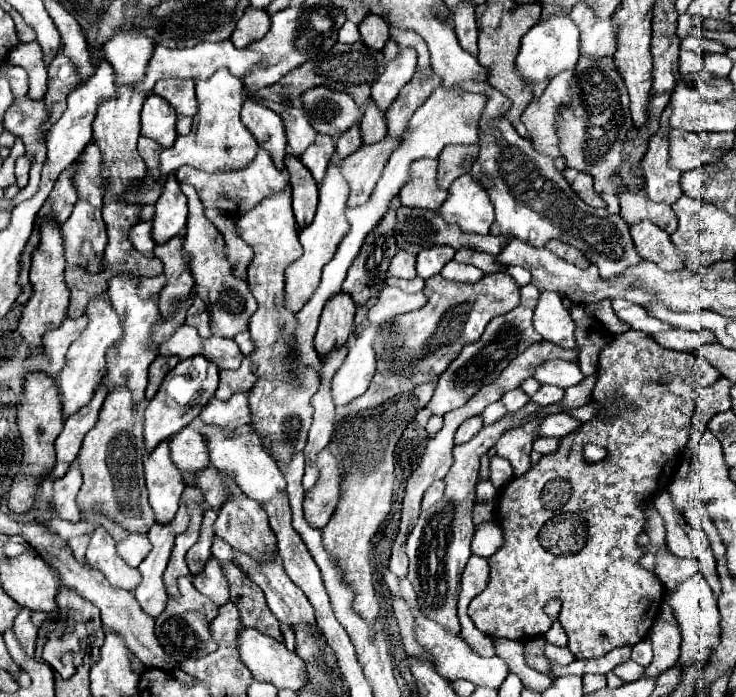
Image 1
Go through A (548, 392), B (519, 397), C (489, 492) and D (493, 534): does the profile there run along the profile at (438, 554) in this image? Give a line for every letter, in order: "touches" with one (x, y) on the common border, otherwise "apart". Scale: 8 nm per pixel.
A: touches (534, 403)
B: touches (518, 410)
C: touches (475, 491)
D: touches (471, 540)

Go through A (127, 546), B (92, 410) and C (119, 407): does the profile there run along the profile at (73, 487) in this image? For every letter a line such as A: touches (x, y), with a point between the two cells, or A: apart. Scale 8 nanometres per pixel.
A: apart
B: touches (66, 471)
C: touches (81, 484)

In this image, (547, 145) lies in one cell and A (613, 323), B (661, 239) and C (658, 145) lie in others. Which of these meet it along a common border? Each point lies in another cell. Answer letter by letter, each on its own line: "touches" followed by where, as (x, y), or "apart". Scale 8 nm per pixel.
A: apart
B: apart
C: apart

